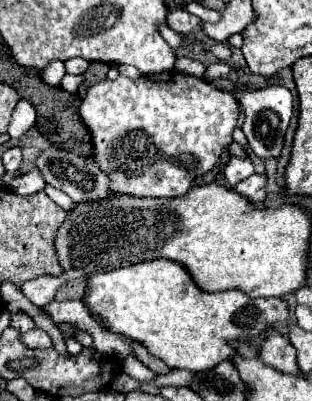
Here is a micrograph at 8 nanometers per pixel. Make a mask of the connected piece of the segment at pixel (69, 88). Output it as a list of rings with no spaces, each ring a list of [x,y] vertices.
[[[66,74],[58,86],[60,86],[62,90],[66,90],[66,92],[74,94],[74,92],[78,90],[78,86],[80,86],[80,84],[82,84],[82,76],[70,76],[70,74]]]

